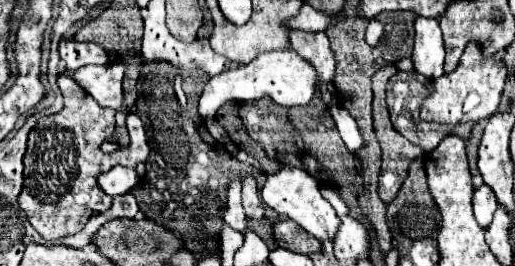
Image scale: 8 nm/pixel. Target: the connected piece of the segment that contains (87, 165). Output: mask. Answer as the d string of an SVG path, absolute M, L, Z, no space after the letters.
M61 75L59 87L63 87L65 107L59 115L41 117L37 127L29 133L29 145L25 153L25 183L19 195L19 205L27 213L31 225L47 239L55 241L73 235L83 229L93 213L103 213L111 207L111 196L99 191L95 175L109 171L113 165L135 168L149 157L149 143L141 119L135 113L127 115L129 145L117 151L103 153L101 143L109 139L115 130L115 111L103 109L81 85L71 77Z

